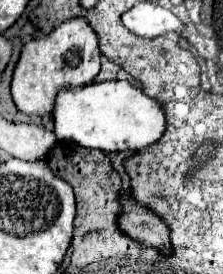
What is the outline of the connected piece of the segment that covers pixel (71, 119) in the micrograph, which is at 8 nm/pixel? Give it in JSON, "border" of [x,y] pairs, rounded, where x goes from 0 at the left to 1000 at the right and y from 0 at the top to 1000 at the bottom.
{"border":[[[574,292],[404,299],[332,328],[269,328],[242,372],[233,445],[260,518],[314,511],[350,533],[439,540],[457,555],[628,547],[691,526],[735,482],[735,409],[717,380]]]}

